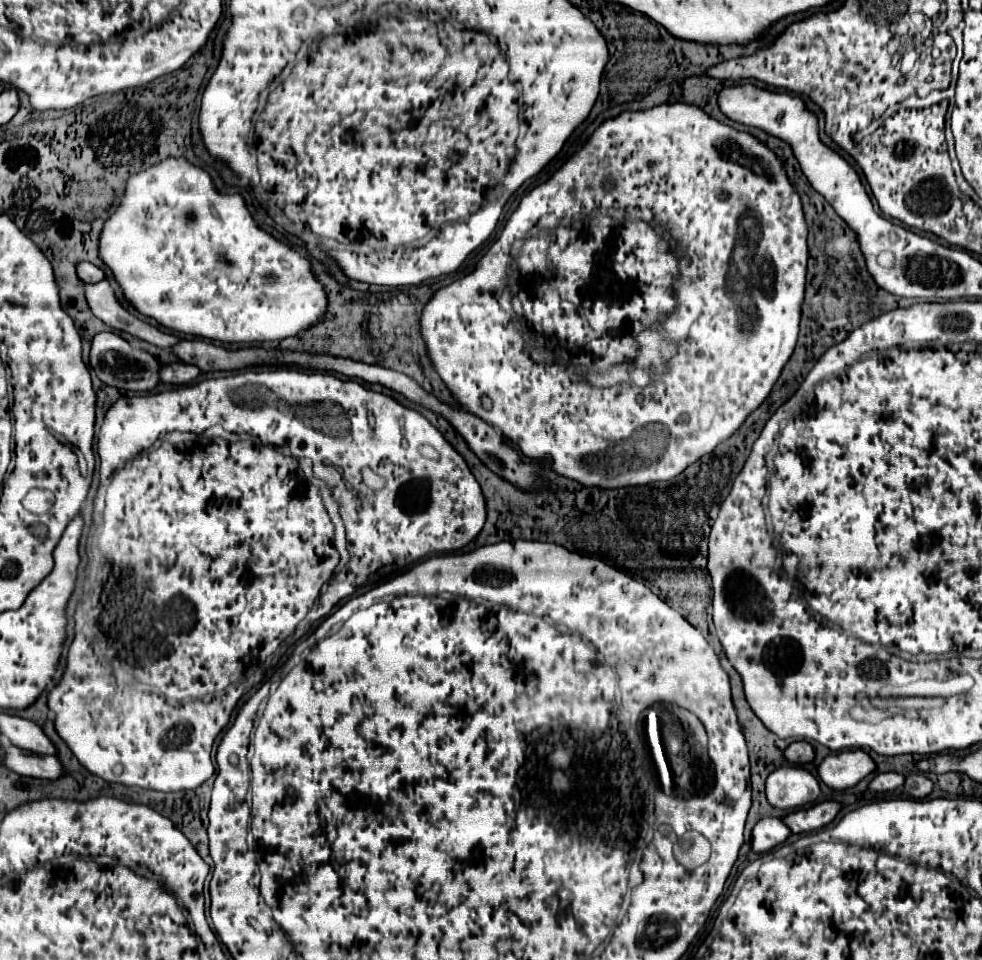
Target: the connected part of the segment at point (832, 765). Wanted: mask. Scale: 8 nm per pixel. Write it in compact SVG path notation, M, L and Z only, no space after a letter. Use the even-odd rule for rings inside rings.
M864 749L828 755L818 767L820 779L832 789L848 789L858 785L876 769L876 763Z

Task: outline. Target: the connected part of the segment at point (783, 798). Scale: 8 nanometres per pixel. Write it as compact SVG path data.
M778 767L766 779L766 797L772 807L798 809L814 803L820 795L820 783L804 767Z

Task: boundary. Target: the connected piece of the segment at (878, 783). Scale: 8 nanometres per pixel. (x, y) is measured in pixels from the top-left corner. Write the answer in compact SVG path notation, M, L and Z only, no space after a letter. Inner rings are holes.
M878 773L872 783L870 783L870 789L872 791L894 791L898 787L904 785L904 775L902 773Z

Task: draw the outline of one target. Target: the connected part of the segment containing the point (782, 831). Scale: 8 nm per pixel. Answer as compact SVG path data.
M764 817L754 825L752 831L752 851L756 853L768 853L776 845L784 843L790 835L790 829L786 823L778 817Z

